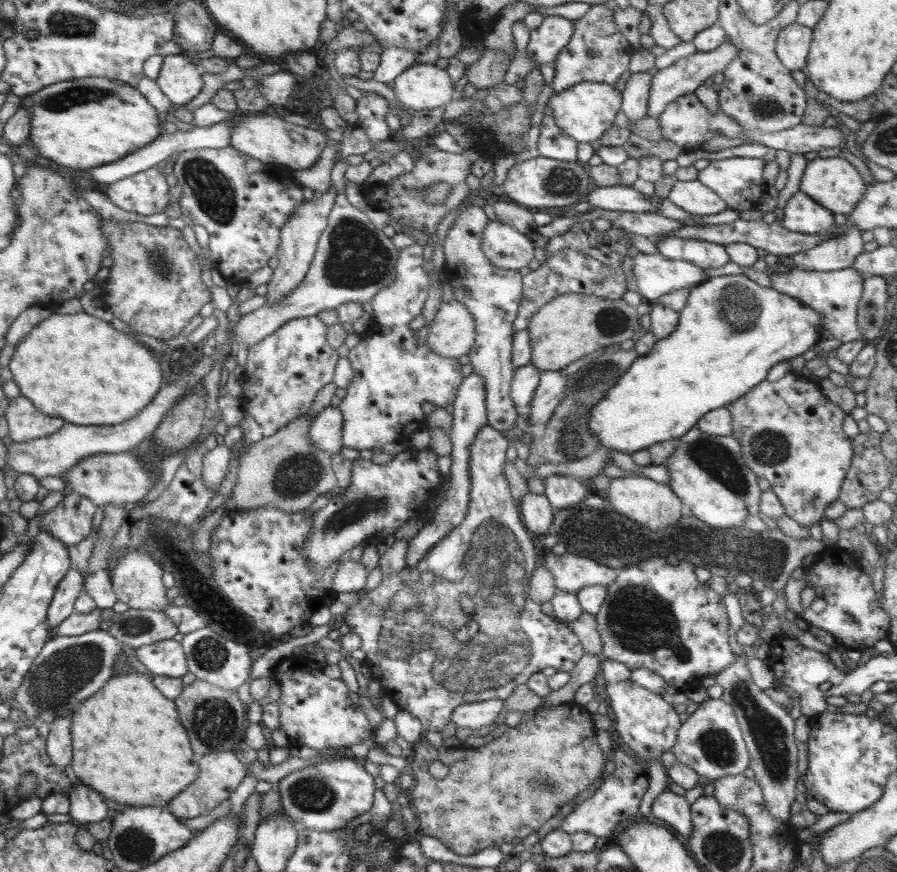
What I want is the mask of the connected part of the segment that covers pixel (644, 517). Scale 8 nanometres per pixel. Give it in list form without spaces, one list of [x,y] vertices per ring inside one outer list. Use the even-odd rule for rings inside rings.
[[[625,476],[611,480],[610,488],[603,494],[606,501],[622,517],[628,518],[640,525],[647,526],[650,531],[666,530],[668,527],[680,521],[687,512],[684,504],[668,485],[659,484],[654,480]]]

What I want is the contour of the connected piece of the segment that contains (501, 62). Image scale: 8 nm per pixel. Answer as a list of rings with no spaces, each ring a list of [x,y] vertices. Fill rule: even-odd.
[[[486,49],[485,54],[477,62],[466,66],[468,82],[478,90],[490,90],[494,84],[503,82],[511,60],[501,53]]]

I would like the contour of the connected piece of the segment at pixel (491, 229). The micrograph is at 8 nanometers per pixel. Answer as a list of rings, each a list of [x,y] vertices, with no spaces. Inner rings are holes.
[[[488,221],[482,231],[484,257],[500,269],[520,270],[528,267],[533,256],[534,245],[525,234],[500,221]]]

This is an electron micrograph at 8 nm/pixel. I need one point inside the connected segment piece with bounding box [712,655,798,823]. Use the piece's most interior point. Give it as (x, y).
(768, 730)

